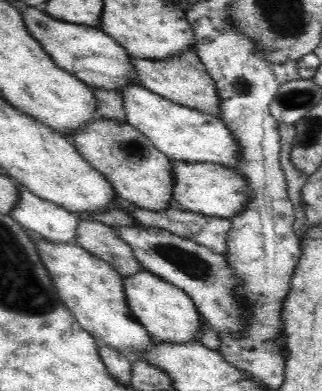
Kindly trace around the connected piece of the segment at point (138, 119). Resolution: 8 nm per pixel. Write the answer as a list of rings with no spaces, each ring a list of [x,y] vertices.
[[[139,83],[124,87],[118,93],[123,100],[127,123],[147,137],[167,158],[237,168],[239,145],[219,117],[163,99]]]

